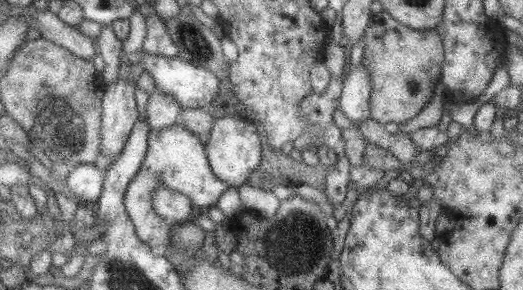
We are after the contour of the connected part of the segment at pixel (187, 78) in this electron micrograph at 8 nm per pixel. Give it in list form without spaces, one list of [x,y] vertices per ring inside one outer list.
[[[145,51],[140,62],[144,63],[147,72],[153,76],[156,88],[159,88],[165,94],[169,94],[169,96],[173,96],[181,104],[183,109],[206,109],[219,92],[219,87],[221,86],[219,76],[215,76],[213,71],[207,70],[205,67],[194,66],[185,59],[151,55]]]

